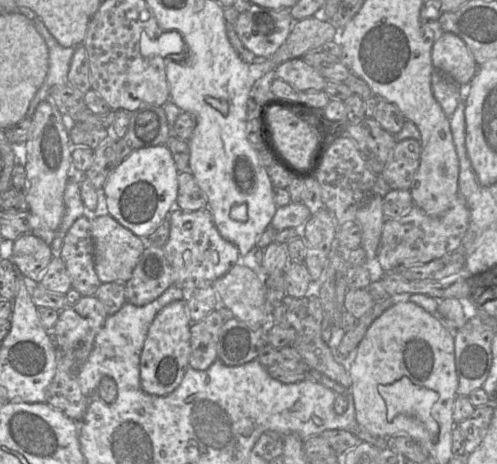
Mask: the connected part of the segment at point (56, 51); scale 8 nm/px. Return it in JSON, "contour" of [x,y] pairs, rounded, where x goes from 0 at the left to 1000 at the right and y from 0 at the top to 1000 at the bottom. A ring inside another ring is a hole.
{"contour":[[[78,39],[68,41],[68,54],[95,97],[99,144],[91,175],[64,213],[50,248],[62,256],[76,224],[97,213],[103,188],[137,181],[137,155],[153,106],[153,101],[125,101]]]}

